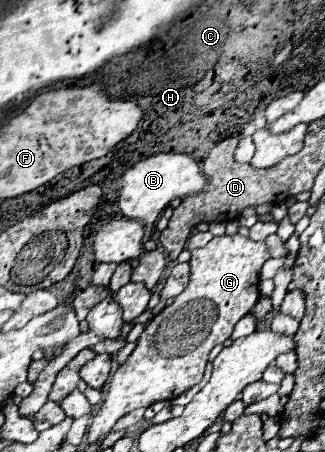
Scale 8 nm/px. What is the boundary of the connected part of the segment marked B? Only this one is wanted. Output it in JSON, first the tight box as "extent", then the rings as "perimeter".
{"extent":[119,154,205,228],"perimeter":[[[155,154],[147,160],[141,160],[139,164],[131,166],[123,174],[123,188],[119,194],[119,208],[127,218],[139,218],[145,222],[145,226],[153,228],[159,214],[169,206],[171,200],[183,198],[187,194],[201,192],[205,188],[205,176],[199,168],[199,164],[187,156],[187,154]]]}

